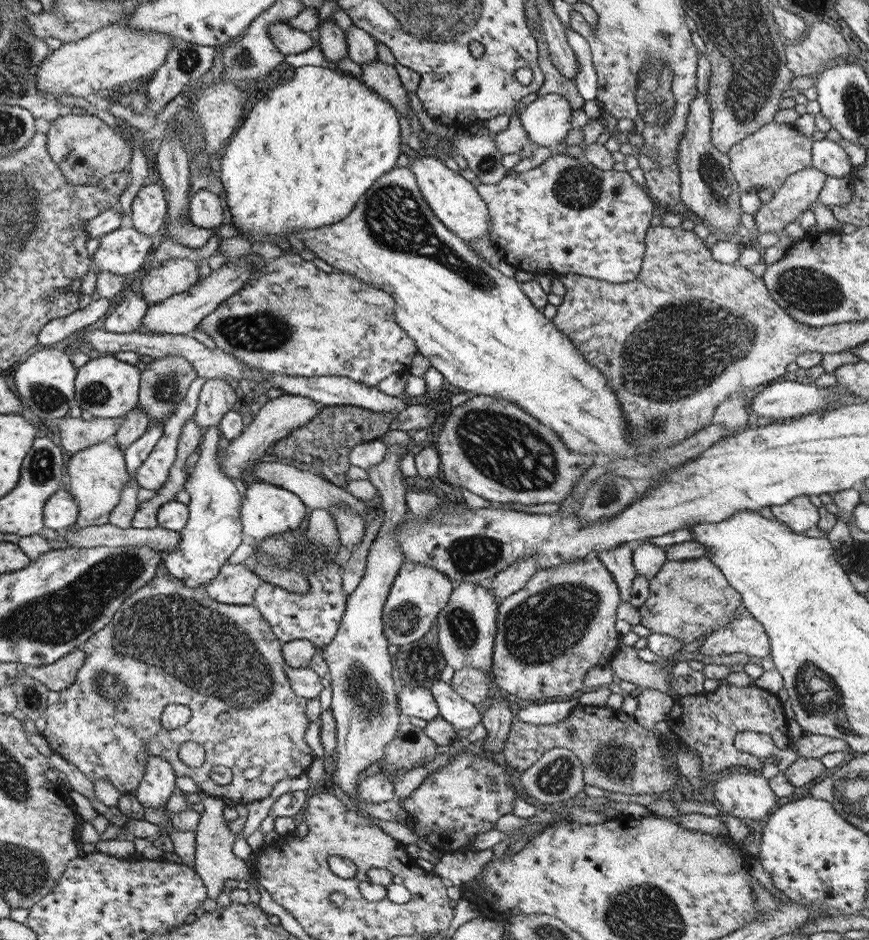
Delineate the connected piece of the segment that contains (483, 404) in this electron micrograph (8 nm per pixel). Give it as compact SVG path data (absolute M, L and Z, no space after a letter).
M471 394L464 404L450 409L436 441L442 472L450 484L491 503L562 503L593 466L594 453L568 449L558 433L508 399Z

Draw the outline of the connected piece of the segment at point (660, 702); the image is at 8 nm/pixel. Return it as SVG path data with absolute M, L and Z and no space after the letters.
M654 688L638 690L636 699L638 699L638 710L631 715L631 718L647 730L654 730L657 722L666 720L676 702L668 694Z

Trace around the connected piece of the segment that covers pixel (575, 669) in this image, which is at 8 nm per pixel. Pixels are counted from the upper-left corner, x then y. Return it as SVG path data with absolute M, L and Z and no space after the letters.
M589 557L560 564L554 569L540 569L515 594L502 600L497 608L497 632L493 647L493 674L504 693L520 700L564 698L583 690L584 676L590 668L610 665L621 648L622 634L615 628L621 595L616 581L601 560Z

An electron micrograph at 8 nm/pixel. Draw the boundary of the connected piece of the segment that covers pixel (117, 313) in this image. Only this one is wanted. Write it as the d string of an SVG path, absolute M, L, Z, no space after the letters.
M131 288L128 291L123 289L123 300L117 300L116 308L104 322L106 332L126 334L139 330L149 306L137 293Z

